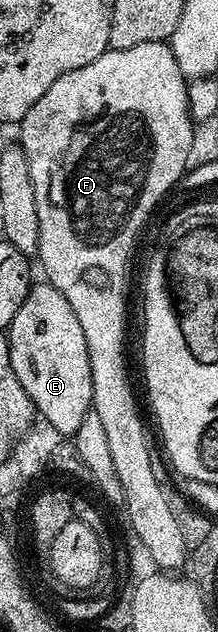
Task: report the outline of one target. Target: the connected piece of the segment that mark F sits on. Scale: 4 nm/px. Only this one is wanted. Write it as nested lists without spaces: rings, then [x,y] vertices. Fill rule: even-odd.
[[[149,41],[141,45],[133,45],[133,49],[121,49],[112,51],[110,49],[103,52],[101,57],[89,61],[89,65],[81,65],[81,69],[73,69],[45,93],[41,93],[41,101],[25,113],[25,117],[18,124],[19,130],[18,142],[23,148],[27,164],[29,165],[29,177],[33,181],[33,197],[37,205],[37,221],[39,222],[39,249],[37,252],[37,263],[43,266],[46,282],[54,285],[59,292],[69,301],[73,313],[77,313],[77,322],[81,325],[81,333],[85,333],[85,345],[89,353],[89,369],[91,370],[91,380],[93,381],[93,393],[91,394],[91,406],[93,414],[100,418],[101,426],[105,429],[105,437],[109,444],[109,457],[113,457],[113,469],[117,469],[117,481],[121,481],[121,498],[125,500],[127,509],[125,514],[130,529],[135,530],[137,538],[143,542],[143,547],[147,550],[147,555],[156,563],[156,568],[164,572],[171,573],[188,562],[189,550],[185,541],[181,539],[180,528],[172,516],[168,503],[166,503],[163,487],[157,485],[157,480],[153,474],[153,452],[151,452],[151,443],[147,440],[147,427],[143,424],[143,415],[139,412],[139,403],[135,400],[135,391],[131,388],[131,379],[127,376],[127,262],[131,259],[131,250],[135,247],[135,238],[139,235],[139,230],[143,227],[143,222],[151,215],[151,210],[158,208],[162,204],[165,193],[176,181],[183,176],[184,171],[188,170],[191,159],[191,146],[195,143],[196,124],[191,118],[189,101],[187,100],[188,80],[181,73],[177,61],[171,52],[170,42]]]

